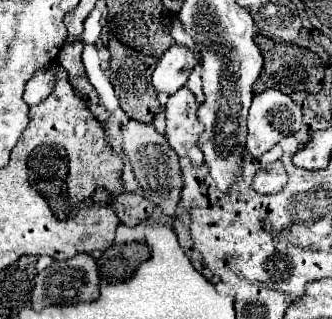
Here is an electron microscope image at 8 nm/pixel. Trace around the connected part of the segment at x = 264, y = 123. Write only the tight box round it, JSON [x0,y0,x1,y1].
[247,88,301,158]

